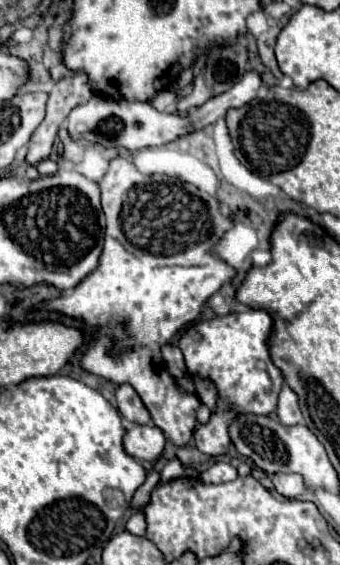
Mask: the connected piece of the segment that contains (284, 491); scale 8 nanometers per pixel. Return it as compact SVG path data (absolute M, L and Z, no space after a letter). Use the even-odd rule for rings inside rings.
M276 473L272 477L272 483L280 495L286 499L296 499L304 491L304 481L296 473Z

